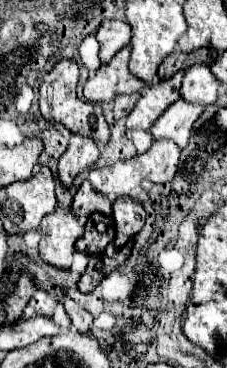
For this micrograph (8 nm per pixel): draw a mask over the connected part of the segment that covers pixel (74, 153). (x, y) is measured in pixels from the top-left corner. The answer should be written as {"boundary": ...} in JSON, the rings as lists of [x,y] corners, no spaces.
{"boundary":[[[71,137],[71,143],[63,157],[59,159],[59,181],[65,189],[73,187],[73,179],[83,171],[91,169],[99,159],[99,147],[93,139],[87,137]]]}

